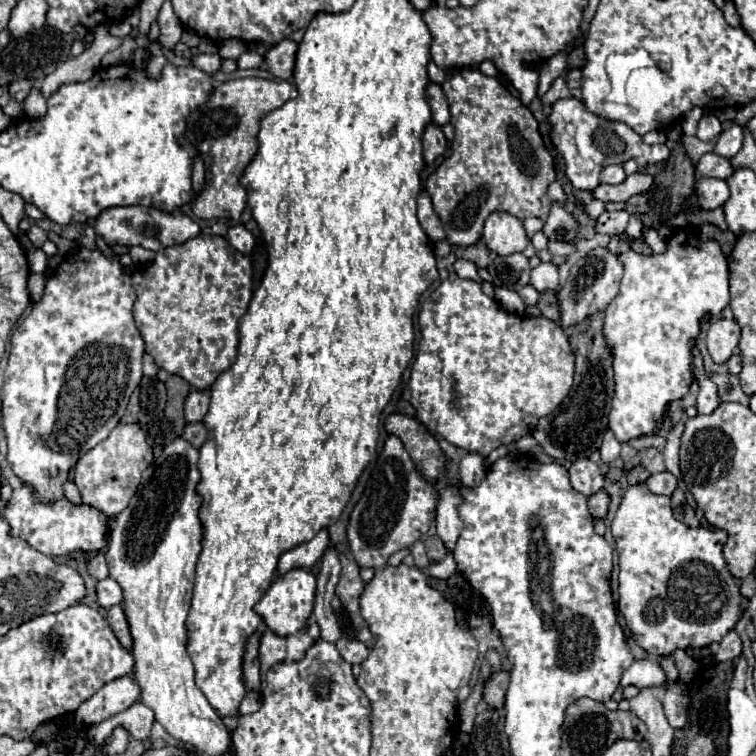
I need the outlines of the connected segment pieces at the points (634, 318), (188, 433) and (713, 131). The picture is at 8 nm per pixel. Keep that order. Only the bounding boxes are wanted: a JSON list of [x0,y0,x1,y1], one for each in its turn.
[[604,234,730,442],[182,422,208,448],[696,116,722,140]]

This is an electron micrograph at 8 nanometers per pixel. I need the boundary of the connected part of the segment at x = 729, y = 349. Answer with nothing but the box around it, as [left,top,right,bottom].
[706,318,740,362]

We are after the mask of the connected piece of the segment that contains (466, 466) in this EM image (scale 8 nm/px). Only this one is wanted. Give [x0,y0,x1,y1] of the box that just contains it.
[460,454,486,488]

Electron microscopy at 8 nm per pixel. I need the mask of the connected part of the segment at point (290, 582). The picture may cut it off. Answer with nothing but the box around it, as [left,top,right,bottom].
[254,568,316,636]

